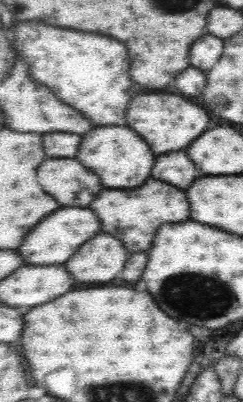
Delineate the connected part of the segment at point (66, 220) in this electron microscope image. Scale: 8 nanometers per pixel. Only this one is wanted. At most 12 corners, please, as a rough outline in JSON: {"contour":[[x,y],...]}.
{"contour":[[82,207],[44,217],[16,249],[28,265],[62,265],[98,235]]}

